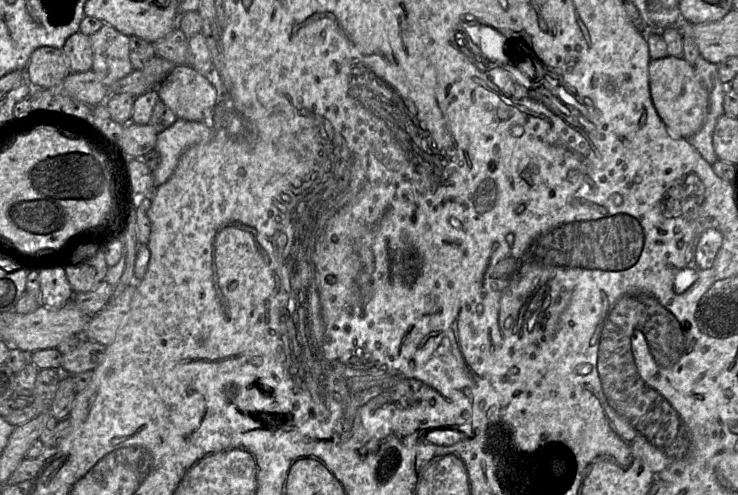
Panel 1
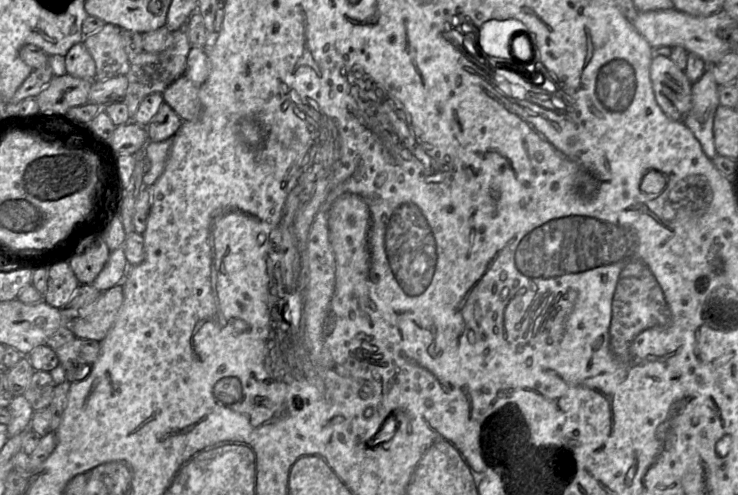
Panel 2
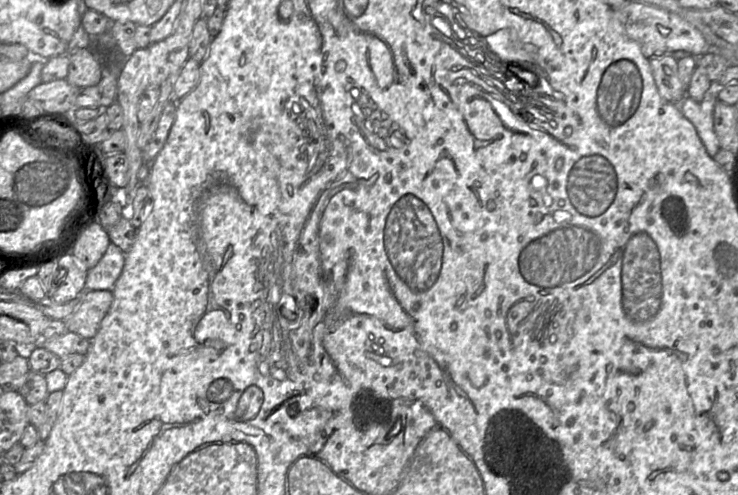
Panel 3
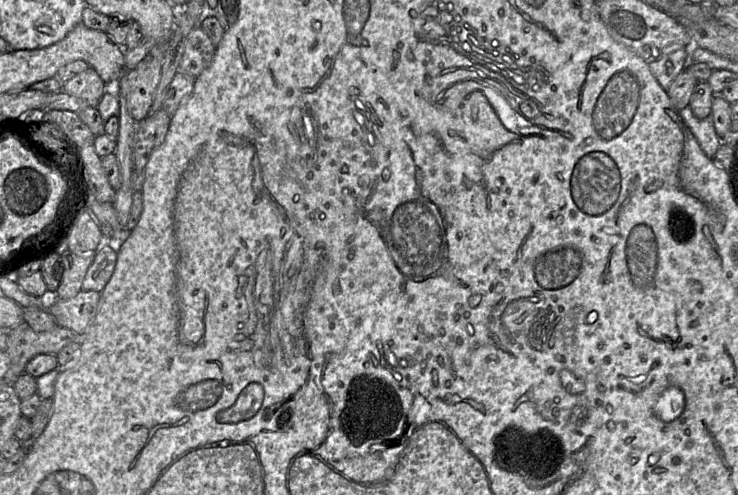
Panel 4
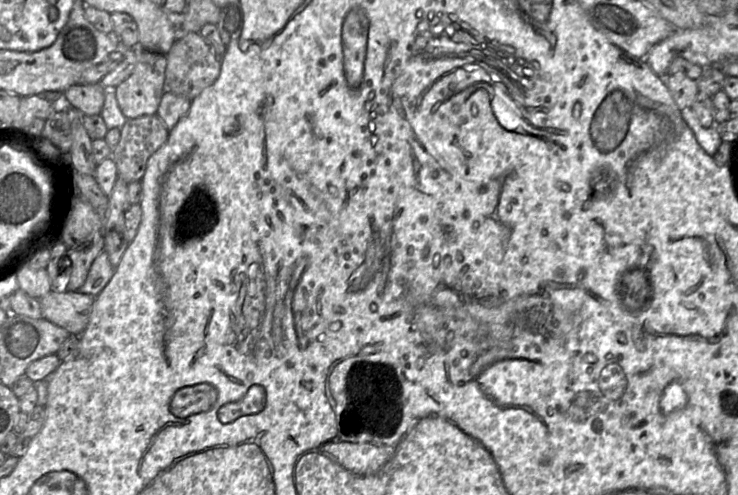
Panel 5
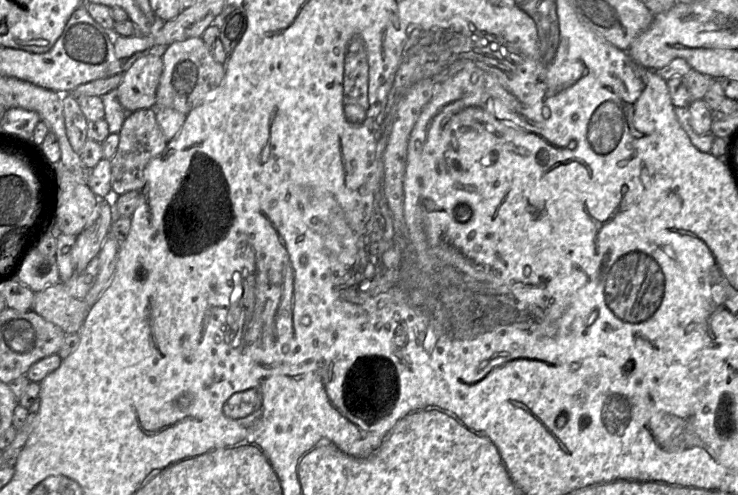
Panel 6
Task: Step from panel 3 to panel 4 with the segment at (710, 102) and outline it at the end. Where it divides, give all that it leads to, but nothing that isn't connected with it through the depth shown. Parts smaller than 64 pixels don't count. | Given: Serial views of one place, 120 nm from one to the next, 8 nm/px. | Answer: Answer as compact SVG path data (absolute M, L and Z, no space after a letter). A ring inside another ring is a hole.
M689 105L679 111L681 118L688 126L701 149L710 159L713 158L721 145L721 139L718 137L711 115L704 118L697 118Z

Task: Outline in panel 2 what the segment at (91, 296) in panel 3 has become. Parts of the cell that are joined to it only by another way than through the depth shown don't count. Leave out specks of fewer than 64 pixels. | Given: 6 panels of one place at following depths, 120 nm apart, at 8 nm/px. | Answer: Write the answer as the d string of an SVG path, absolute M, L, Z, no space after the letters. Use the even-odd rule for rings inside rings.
M118 284L100 296L85 313L71 321L71 330L76 338L101 342L111 329L124 299L123 286Z

